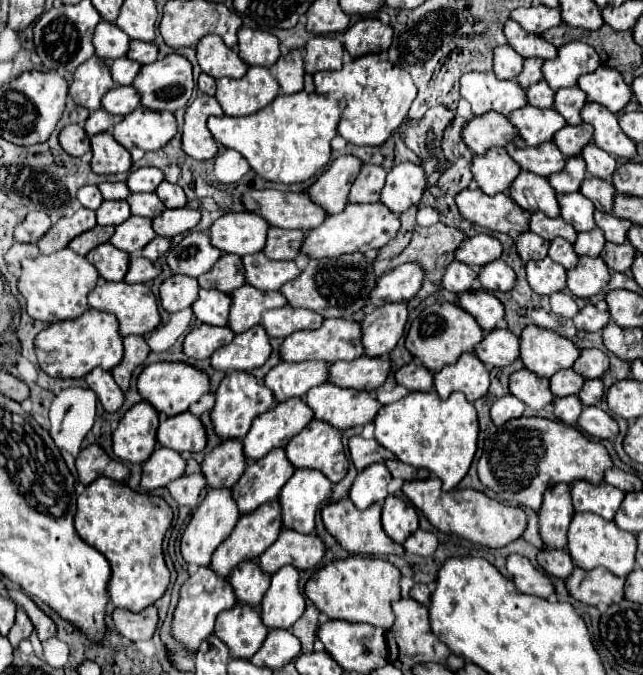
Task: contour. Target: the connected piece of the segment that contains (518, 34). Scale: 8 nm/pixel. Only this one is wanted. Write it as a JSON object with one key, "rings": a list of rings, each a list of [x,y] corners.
{"rings":[[[507,19],[505,29],[503,29],[509,45],[521,55],[521,57],[539,57],[539,59],[553,59],[557,57],[555,45],[547,43],[541,35],[525,31],[517,21]]]}

